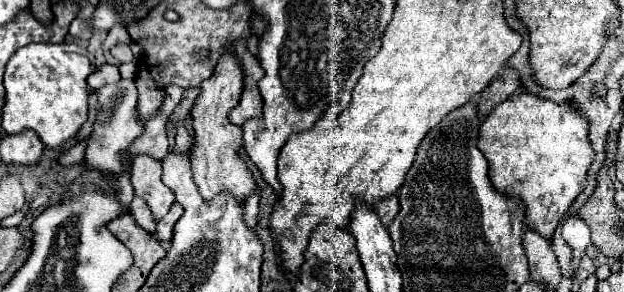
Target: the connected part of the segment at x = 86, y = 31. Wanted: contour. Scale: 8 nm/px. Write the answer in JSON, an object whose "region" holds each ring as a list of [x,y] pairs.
{"region":[[[76,17],[69,27],[69,34],[83,40],[89,40],[93,35],[93,29],[88,22]]]}

